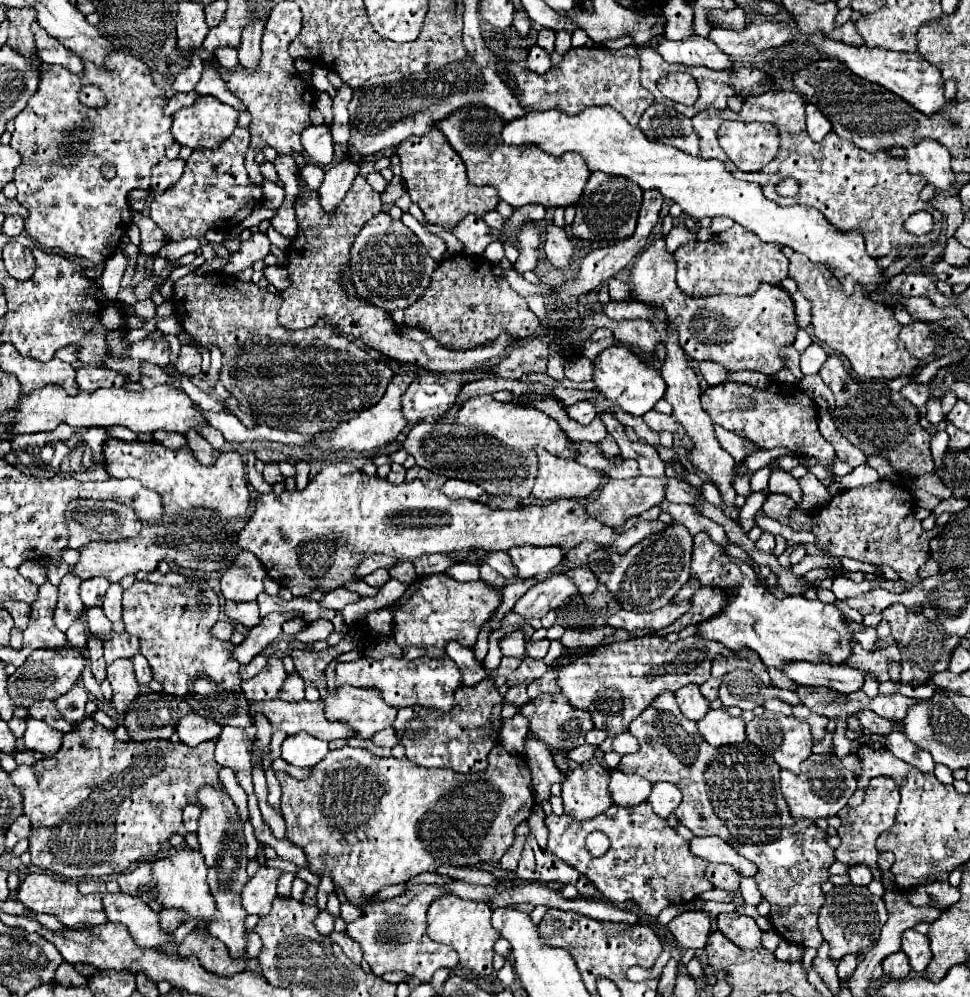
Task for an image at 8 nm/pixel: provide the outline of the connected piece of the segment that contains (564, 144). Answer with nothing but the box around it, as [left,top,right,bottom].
[502,107,888,299]

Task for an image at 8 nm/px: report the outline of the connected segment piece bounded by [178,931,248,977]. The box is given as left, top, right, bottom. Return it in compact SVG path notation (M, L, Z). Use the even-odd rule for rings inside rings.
M196 931L186 935L186 939L178 945L178 955L180 957L196 955L200 959L200 963L204 965L204 969L208 969L216 975L222 975L222 977L240 973L248 965L246 951L244 951L244 957L240 957L240 961L236 961L230 957L226 945L222 945L218 939L210 937L208 933L196 933Z

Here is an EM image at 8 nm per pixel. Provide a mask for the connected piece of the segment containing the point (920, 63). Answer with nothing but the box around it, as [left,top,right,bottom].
[808,33,954,115]

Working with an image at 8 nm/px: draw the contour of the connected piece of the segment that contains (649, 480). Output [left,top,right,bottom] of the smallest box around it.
[586,477,666,529]

